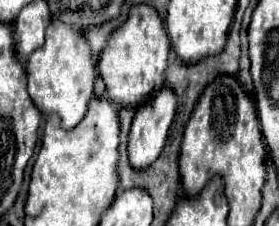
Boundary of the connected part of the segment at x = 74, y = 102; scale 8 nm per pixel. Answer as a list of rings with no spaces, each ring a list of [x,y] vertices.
[[[52,22],[46,30],[44,46],[28,58],[26,74],[30,98],[42,114],[58,114],[64,130],[74,128],[84,118],[88,102],[94,96],[92,86],[96,80],[96,66],[88,40],[82,38],[78,30],[62,22]]]

